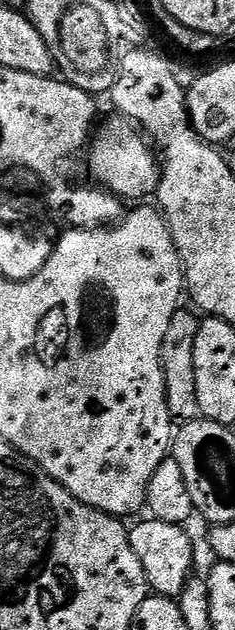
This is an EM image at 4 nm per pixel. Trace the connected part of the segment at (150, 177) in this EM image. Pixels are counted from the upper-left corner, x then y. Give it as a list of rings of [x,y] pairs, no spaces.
[[[113,117],[106,123],[103,121],[93,131],[92,141],[88,146],[90,170],[94,173],[95,178],[93,181],[99,187],[109,190],[110,193],[118,195],[123,200],[149,199],[146,197],[149,194],[151,197],[157,191],[158,182],[162,179],[159,155],[152,149],[151,143],[144,137],[143,131],[129,118]]]

